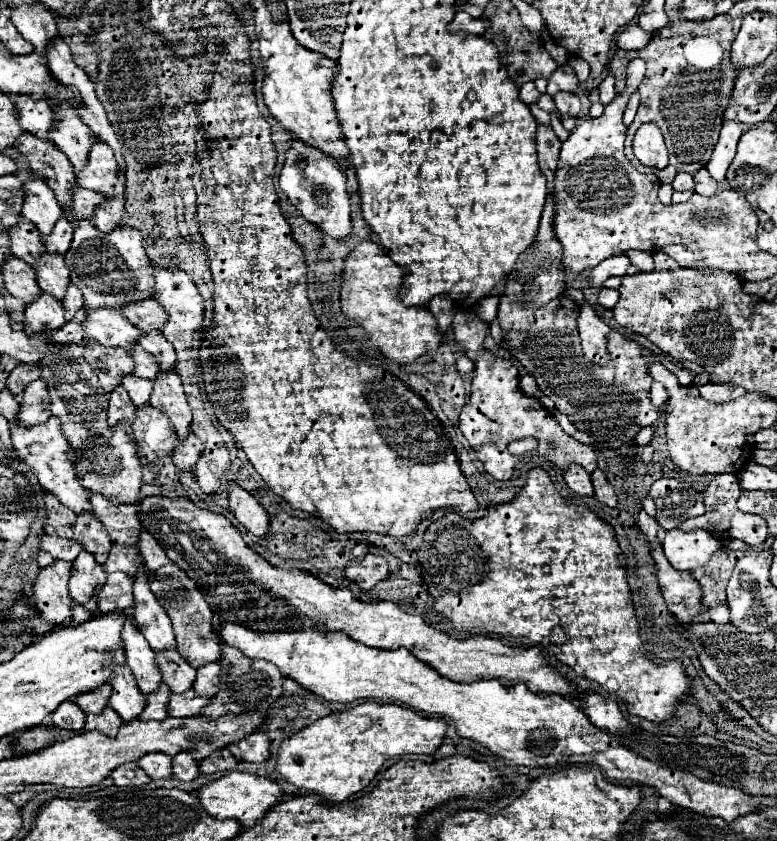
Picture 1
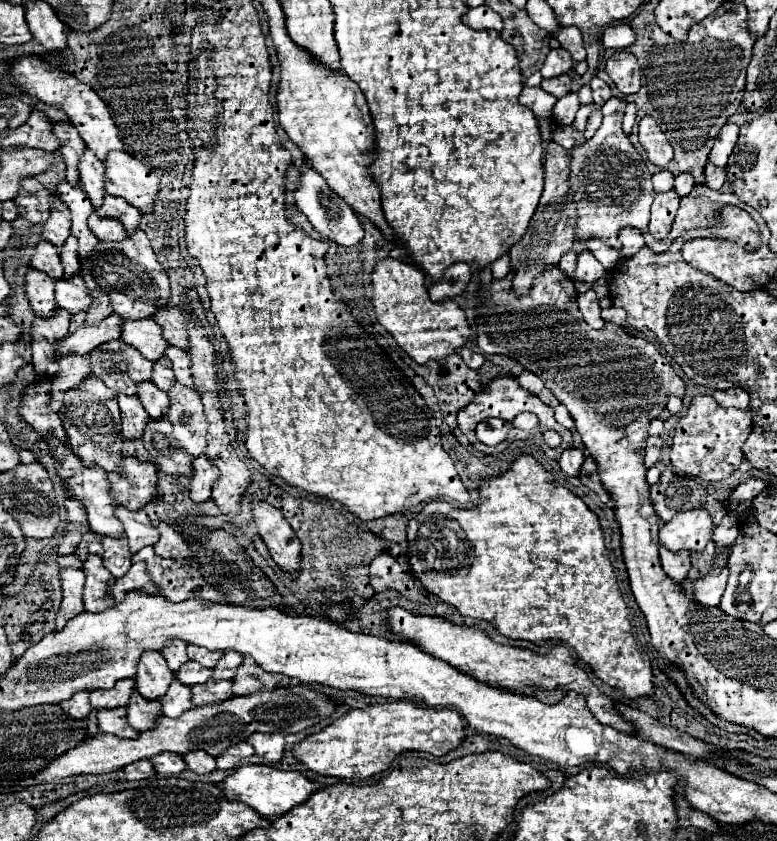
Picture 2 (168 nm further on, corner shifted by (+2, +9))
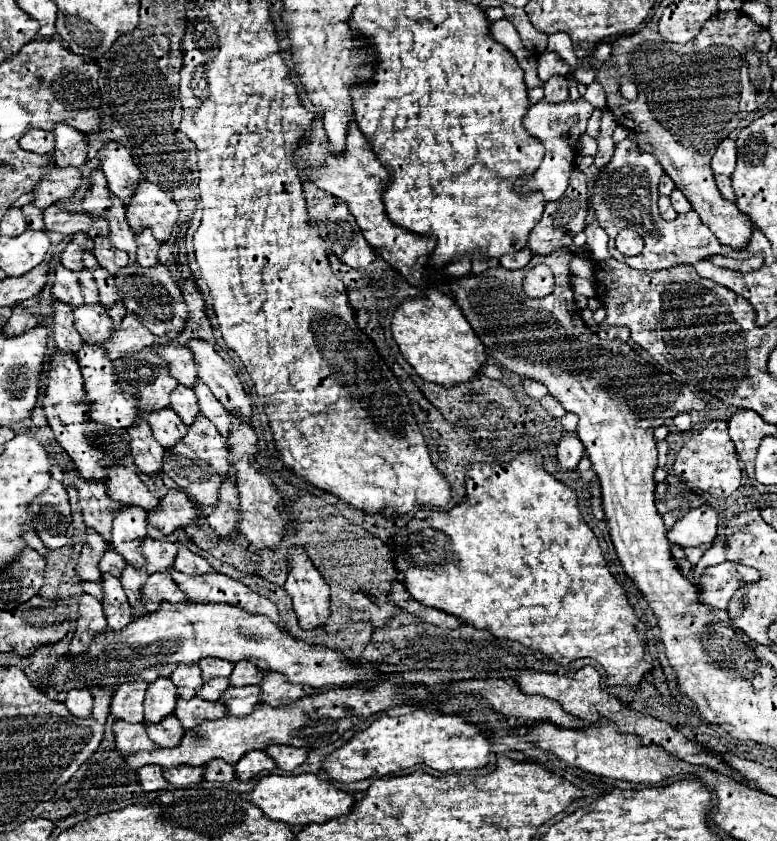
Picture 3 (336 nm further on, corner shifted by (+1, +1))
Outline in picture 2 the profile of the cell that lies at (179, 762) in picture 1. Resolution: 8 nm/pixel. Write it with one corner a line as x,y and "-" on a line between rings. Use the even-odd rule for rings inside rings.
202,750
184,754
184,760
186,760
186,766
196,774
208,774
208,772
216,770
216,758
212,758
210,754
206,754

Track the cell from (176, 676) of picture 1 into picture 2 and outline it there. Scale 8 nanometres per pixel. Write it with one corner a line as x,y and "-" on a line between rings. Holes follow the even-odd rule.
188,662
180,668
180,672
176,674
176,678
186,684
186,686
194,686
194,684
204,684
208,680
212,680
212,670
210,668
202,668
196,662

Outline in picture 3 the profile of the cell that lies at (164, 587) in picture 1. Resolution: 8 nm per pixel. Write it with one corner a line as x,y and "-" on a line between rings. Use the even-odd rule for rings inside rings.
199,660
201,676
203,680
215,678
215,676
229,676
233,670
233,664
227,660

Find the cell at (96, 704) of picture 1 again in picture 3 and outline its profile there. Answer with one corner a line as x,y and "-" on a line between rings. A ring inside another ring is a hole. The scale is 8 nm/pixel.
123,684
123,688
113,692
109,714
127,722
143,722
145,690
147,684

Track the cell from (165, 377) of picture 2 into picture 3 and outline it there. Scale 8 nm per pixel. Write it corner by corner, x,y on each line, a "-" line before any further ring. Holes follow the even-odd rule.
179,384
171,392
171,408
181,416
181,420
185,424
191,424
193,418
199,414
199,406
197,406
197,398
195,398
193,390
185,388
183,384

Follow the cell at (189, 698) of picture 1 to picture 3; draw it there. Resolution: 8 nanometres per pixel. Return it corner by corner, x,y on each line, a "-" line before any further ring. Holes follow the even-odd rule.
241,686
241,688
227,688
219,702
225,706
227,716
247,716
251,708
259,702
259,686

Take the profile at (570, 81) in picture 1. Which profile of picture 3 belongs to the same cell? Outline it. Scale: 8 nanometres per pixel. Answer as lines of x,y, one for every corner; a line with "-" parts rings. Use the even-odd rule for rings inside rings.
543,52
539,58
539,78
541,82
547,82
551,76
567,76
571,72
569,64
555,52

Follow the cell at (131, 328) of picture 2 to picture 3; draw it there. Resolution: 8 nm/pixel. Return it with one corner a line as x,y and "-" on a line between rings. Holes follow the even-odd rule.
151,344
149,350
167,360
167,370
177,382
193,388
197,378
197,368
195,368
191,350
173,346
173,344

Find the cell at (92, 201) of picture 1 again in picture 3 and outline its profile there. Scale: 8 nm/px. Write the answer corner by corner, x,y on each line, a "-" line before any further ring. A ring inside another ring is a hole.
143,228
141,232
135,232
135,242
137,242
137,236
141,236
139,244
137,244
137,264
139,266
155,266
159,242
153,238
153,234
147,228

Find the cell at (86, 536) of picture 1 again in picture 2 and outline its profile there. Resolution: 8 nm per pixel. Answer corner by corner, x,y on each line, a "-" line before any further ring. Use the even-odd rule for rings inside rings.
102,536
102,546
104,546
104,566
110,570
110,574
114,578
118,576
124,576
130,566
132,566
132,552
126,544
126,538
108,538
108,536

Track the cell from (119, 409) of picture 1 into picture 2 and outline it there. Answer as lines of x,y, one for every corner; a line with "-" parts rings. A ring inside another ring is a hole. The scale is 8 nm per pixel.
120,394
118,404
120,404
120,410
122,410
122,436
126,440
142,438
142,432
146,430
150,416
142,408
142,402
138,400
138,396

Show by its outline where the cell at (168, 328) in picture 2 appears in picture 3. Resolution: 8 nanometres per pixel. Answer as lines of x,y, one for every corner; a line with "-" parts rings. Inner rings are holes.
191,338
187,348
193,352
199,378
211,388
217,400
233,412
239,412
251,424
251,402
235,374
235,370
219,356
219,352
201,338

